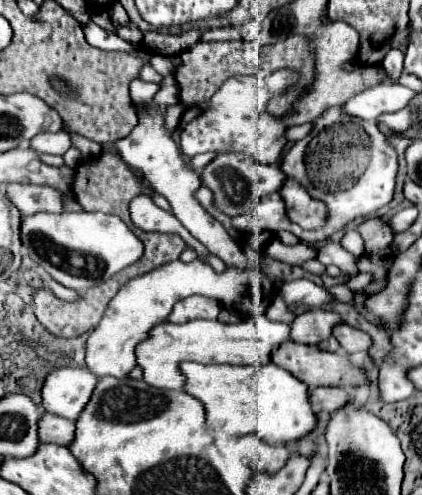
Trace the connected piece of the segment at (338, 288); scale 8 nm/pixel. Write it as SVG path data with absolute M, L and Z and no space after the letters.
M336 285L329 290L335 298L342 301L343 303L353 304L353 293L345 285Z

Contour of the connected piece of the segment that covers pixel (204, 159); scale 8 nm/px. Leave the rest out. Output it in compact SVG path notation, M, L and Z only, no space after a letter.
M202 153L202 155L196 155L196 157L190 161L190 167L192 167L196 173L202 173L202 169L204 169L210 161L214 161L218 155L220 155L220 153Z

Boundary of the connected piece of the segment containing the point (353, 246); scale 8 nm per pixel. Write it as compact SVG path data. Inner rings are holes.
M354 229L346 231L344 237L340 239L340 243L342 243L342 247L346 247L346 251L350 251L356 259L360 259L360 257L364 255L364 241L362 241L362 237L360 237Z

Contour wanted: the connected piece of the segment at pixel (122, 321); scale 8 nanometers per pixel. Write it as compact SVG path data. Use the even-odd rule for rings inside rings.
M198 259L192 263L174 261L174 263L160 265L158 269L152 269L150 273L128 281L126 287L122 287L116 293L116 297L108 303L108 309L104 311L102 321L88 337L86 365L98 379L102 379L106 375L122 379L136 367L134 347L142 339L146 339L146 333L156 323L164 321L170 315L176 301L190 297L190 295L204 295L204 297L218 299L228 309L240 309L240 305L242 305L240 299L248 291L252 297L254 293L262 291L262 287L268 291L268 303L270 303L274 297L274 287L262 271L248 273L248 271L228 267L224 273L216 273L210 265L204 265Z

